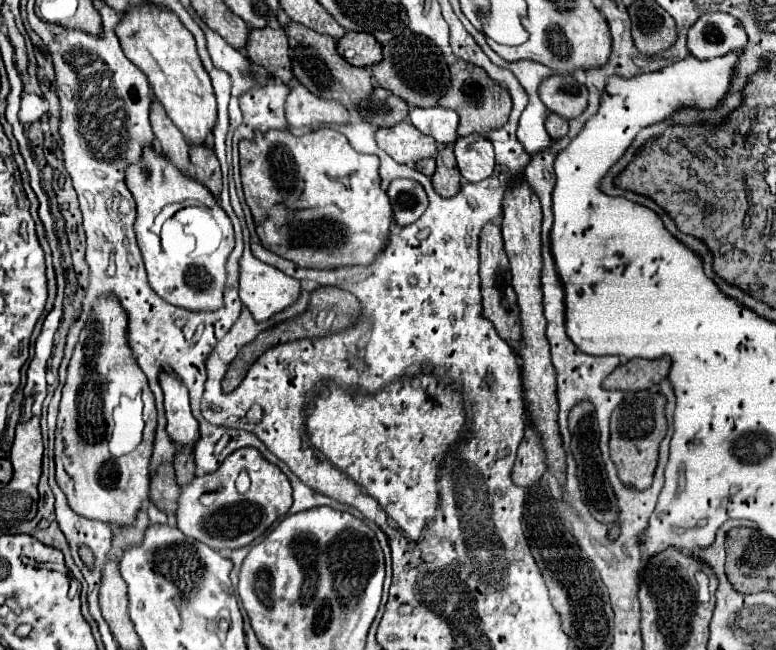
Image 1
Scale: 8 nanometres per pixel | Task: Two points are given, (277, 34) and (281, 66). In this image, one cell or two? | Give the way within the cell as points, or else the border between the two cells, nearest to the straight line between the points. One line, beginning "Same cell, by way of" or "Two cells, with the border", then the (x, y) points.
Same cell, by way of (279, 50)

